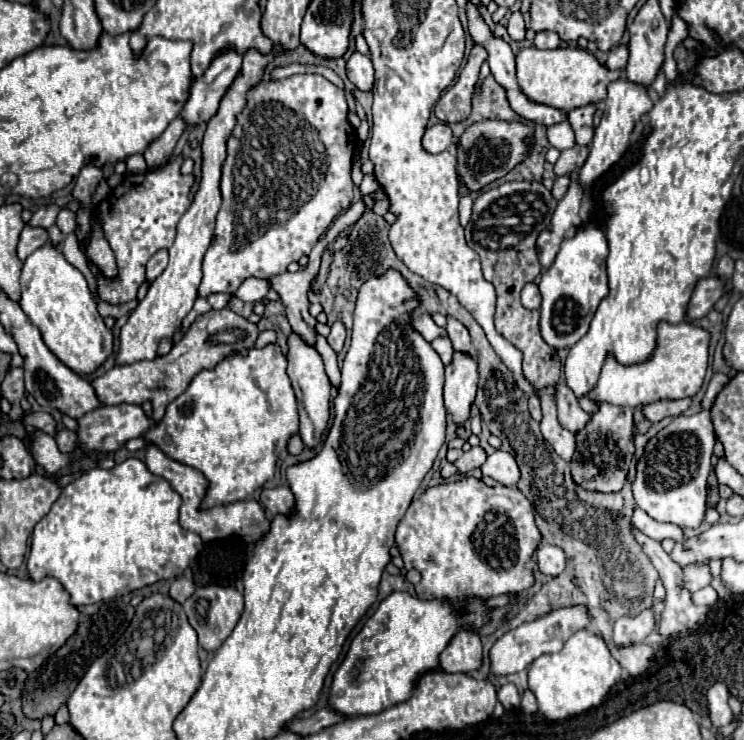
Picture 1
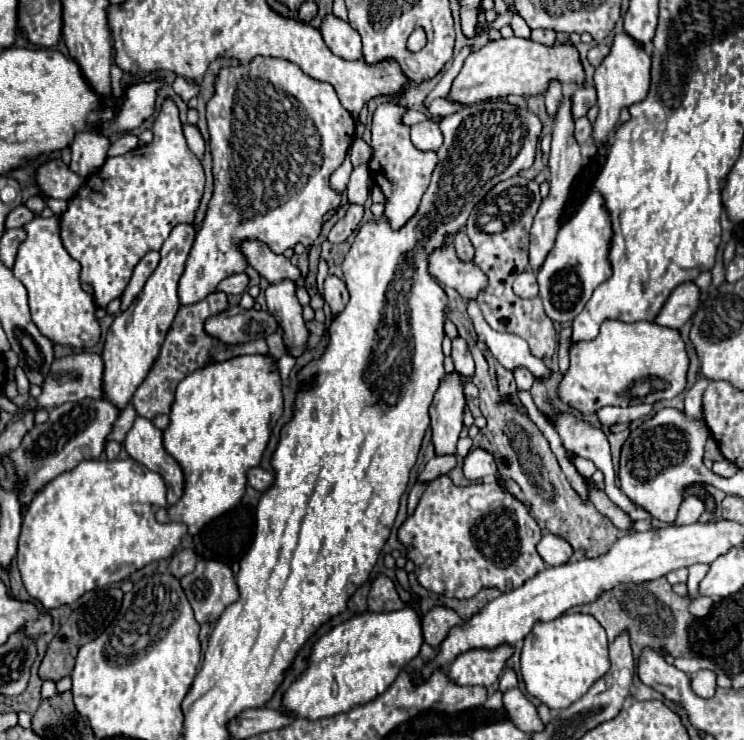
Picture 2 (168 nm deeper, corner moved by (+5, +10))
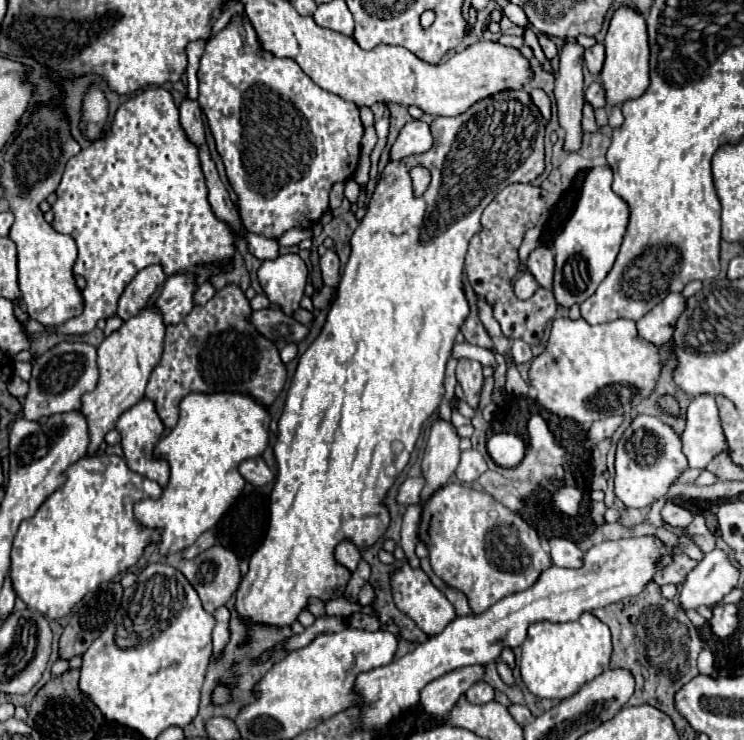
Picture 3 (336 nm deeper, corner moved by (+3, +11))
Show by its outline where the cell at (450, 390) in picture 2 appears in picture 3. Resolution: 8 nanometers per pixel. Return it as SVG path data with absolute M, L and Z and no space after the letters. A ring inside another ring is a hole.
M437 419L431 427L431 435L427 439L425 455L421 461L421 475L425 479L425 487L421 491L419 501L421 507L437 489L447 485L449 477L459 465L459 453L461 449L455 427L443 419Z

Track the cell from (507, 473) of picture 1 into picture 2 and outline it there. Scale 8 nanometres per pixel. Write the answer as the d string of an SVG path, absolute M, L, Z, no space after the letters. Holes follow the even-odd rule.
M475 448L467 454L465 464L463 464L463 472L471 482L491 478L497 474L497 458L483 448Z

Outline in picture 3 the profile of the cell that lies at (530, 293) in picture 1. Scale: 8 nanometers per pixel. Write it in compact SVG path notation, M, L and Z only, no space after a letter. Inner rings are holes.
M529 271L521 273L517 277L517 281L513 283L513 293L517 295L517 299L529 299L537 289L539 289L539 285L537 285L535 277Z

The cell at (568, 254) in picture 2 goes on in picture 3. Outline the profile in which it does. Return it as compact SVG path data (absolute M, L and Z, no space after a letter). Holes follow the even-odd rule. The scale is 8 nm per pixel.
M609 165L589 169L583 181L577 207L571 219L567 221L563 233L553 242L555 249L553 295L557 303L563 307L583 303L587 297L591 297L591 293L595 293L603 277L611 271L611 265L615 263L615 257L619 253L629 223L629 207L617 193L613 193L611 181L613 171Z

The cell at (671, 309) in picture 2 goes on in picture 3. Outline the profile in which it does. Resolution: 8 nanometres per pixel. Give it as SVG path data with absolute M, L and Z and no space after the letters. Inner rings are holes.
M669 293L659 305L655 305L647 315L637 321L639 335L655 347L665 345L671 339L675 321L683 311L683 305L685 297L681 293Z

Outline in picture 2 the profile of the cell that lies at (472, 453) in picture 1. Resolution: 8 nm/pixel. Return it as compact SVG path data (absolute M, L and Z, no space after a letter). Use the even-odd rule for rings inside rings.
M443 454L443 456L435 456L435 458L431 458L431 460L427 462L425 470L419 474L419 480L431 482L431 480L435 480L437 476L447 474L449 470L453 470L453 468L457 466L457 462L459 462L457 454Z

